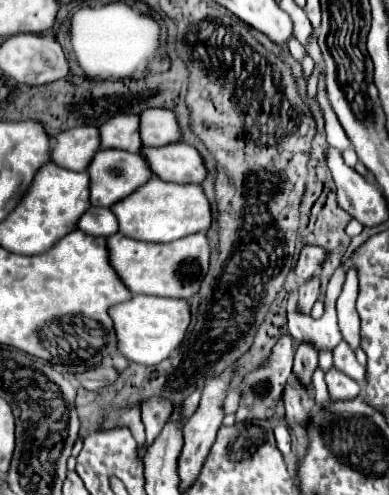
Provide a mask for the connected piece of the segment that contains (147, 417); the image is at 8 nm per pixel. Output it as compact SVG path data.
M144 402L144 406L142 406L142 422L146 426L146 442L138 452L140 456L146 456L148 448L160 436L160 430L166 426L172 412L174 412L174 406L168 406L168 402Z

